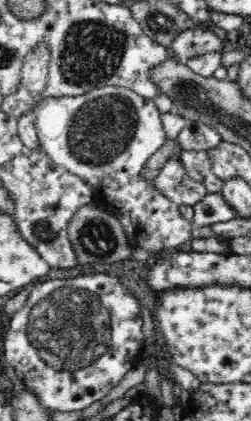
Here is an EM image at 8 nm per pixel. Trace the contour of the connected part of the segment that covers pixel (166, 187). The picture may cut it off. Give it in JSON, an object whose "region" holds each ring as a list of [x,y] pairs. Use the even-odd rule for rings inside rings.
{"region":[[[173,156],[162,164],[160,172],[150,182],[150,188],[160,191],[165,198],[179,206],[192,207],[208,194],[202,183],[190,178],[184,165]]]}

